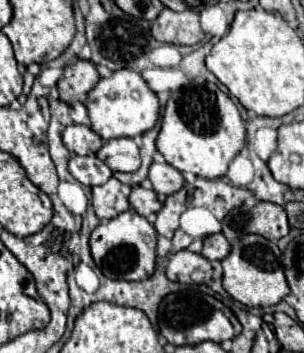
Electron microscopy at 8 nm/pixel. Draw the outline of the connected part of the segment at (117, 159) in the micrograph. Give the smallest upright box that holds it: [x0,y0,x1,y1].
[97,138,141,172]

